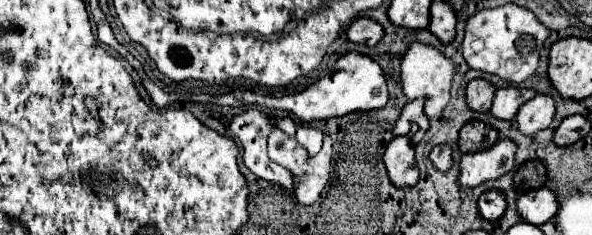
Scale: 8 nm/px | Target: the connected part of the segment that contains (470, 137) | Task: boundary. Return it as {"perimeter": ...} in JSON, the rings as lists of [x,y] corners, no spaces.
{"perimeter":[[[470,120],[468,124],[464,124],[464,128],[460,130],[460,150],[462,154],[466,152],[478,152],[478,150],[486,150],[490,148],[494,142],[498,140],[498,132],[496,128],[480,122],[480,120]]]}

